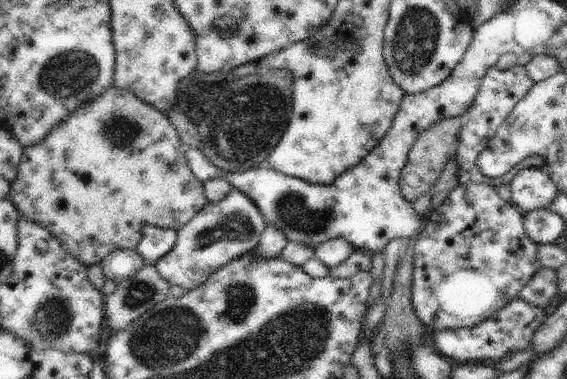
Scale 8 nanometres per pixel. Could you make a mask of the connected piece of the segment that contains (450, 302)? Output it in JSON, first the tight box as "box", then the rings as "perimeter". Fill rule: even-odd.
{"box":[411,183,540,331],"perimeter":[[[468,183],[467,185],[458,185],[450,194],[440,203],[440,206],[434,212],[431,212],[424,231],[420,232],[415,244],[413,254],[413,277],[411,288],[411,301],[415,308],[416,316],[428,330],[441,331],[444,329],[463,329],[478,326],[487,318],[490,318],[495,312],[503,309],[510,304],[519,292],[529,283],[529,280],[540,270],[537,255],[538,245],[526,234],[524,225],[524,213],[512,205],[510,202],[500,198],[493,186],[482,183]]]}

